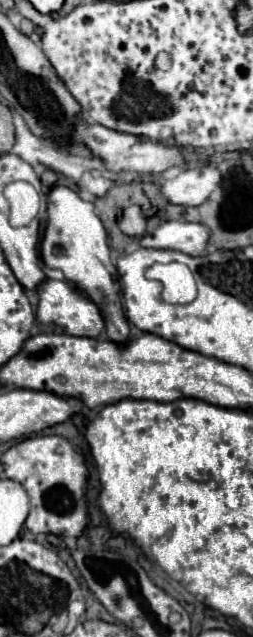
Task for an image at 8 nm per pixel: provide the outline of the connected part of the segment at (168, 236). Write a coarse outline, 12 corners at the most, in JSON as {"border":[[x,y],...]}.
{"border":[[163,221],[139,243],[201,255],[209,231],[201,223]]}

